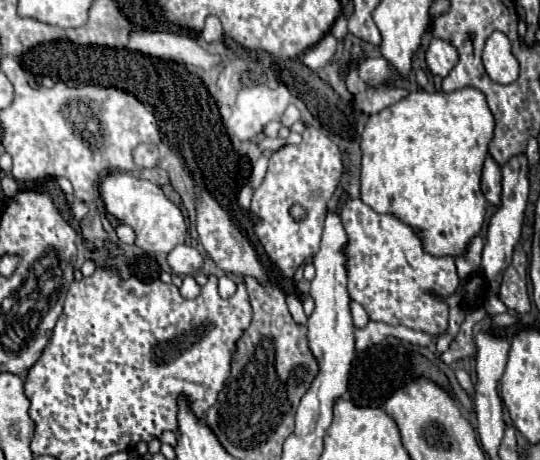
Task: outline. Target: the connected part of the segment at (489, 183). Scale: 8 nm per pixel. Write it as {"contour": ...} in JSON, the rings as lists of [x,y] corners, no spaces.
{"contour":[[[487,156],[481,176],[481,190],[489,204],[499,204],[501,198],[501,166],[495,162],[493,156]]]}

